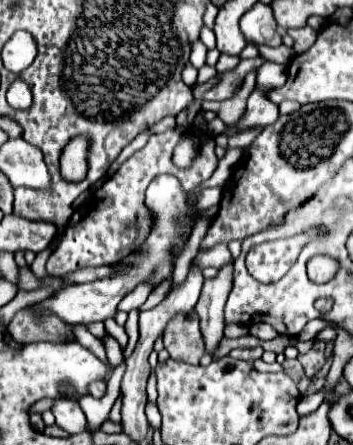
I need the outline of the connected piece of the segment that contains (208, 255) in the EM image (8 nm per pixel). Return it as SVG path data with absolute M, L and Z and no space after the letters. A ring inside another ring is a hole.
M218 245L218 247L212 247L212 249L206 251L206 253L200 253L200 257L198 257L196 261L198 261L198 265L200 265L202 269L206 269L206 267L216 267L216 269L220 269L220 267L224 267L224 263L228 265L228 263L232 263L234 259L232 259L232 255L230 255L230 251L228 251L228 245Z

